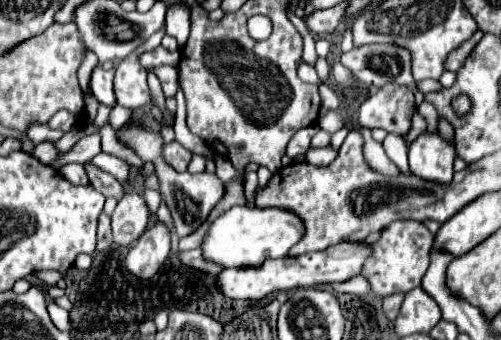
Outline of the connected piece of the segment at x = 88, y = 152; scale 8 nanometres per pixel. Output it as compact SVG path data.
M89 135L89 137L83 137L71 151L59 155L59 159L55 159L51 165L55 169L61 169L65 163L87 163L99 151L101 151L101 137L99 135Z

